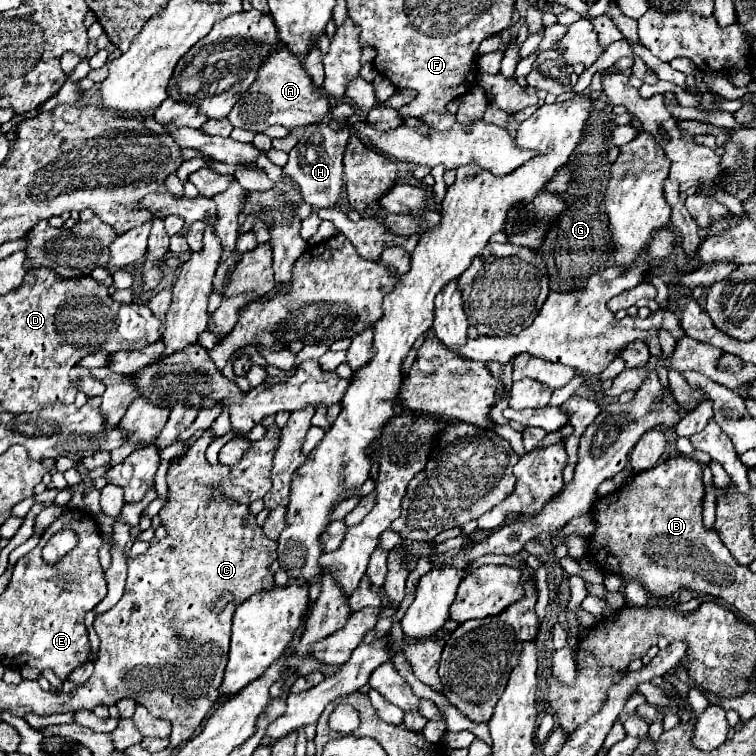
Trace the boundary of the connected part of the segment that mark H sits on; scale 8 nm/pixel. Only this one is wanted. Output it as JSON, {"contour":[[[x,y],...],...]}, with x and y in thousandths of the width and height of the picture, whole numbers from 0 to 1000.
{"contour":[[[405,165],[399,171],[399,179],[394,184],[394,189],[389,192],[389,197],[384,200],[384,210],[376,218],[376,229],[386,231],[386,237],[397,245],[399,250],[399,261],[402,266],[413,274],[410,287],[405,287],[399,292],[399,303],[397,303],[397,313],[402,319],[407,319],[423,300],[426,290],[421,287],[421,279],[426,274],[439,276],[447,269],[447,261],[452,255],[452,245],[455,245],[455,192],[460,192],[466,173],[460,171],[460,165],[450,165],[447,171],[439,171],[434,165]]]}

